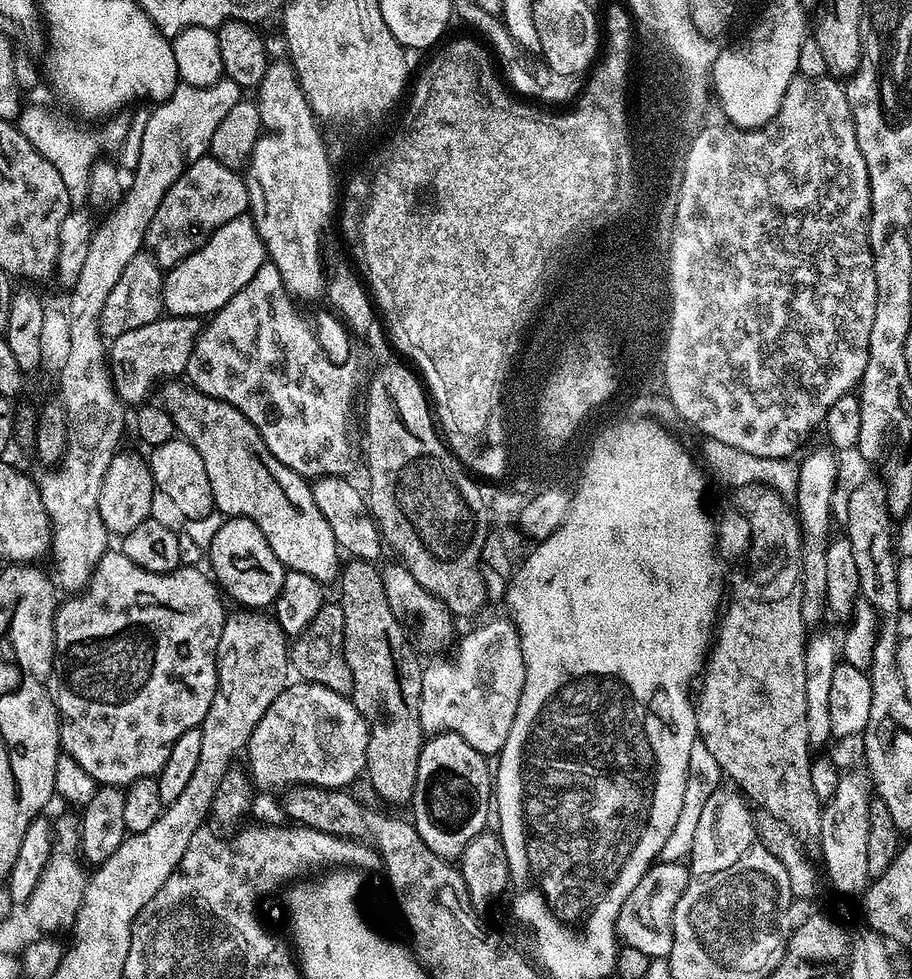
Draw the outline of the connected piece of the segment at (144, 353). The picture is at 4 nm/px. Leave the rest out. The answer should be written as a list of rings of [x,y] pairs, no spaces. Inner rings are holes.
[[[161,316],[146,326],[115,337],[108,357],[113,384],[121,401],[138,406],[149,397],[150,383],[157,378],[170,380],[181,377],[187,371],[190,354],[203,331],[203,325],[203,321],[195,316]]]

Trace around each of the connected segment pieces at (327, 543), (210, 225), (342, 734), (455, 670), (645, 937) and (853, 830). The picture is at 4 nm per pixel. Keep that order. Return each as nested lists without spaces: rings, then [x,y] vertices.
[[[168,382],[163,386],[159,403],[174,418],[177,433],[202,454],[215,511],[225,512],[223,515],[228,518],[250,518],[266,534],[270,550],[274,550],[285,569],[310,574],[310,578],[321,582],[335,581],[342,571],[341,553],[334,530],[322,518],[322,510],[314,506],[312,484],[290,466],[278,462],[258,430],[234,406],[202,394],[187,382]]]
[[[211,155],[195,160],[192,165],[166,190],[166,198],[162,198],[162,206],[154,214],[154,222],[148,227],[147,251],[150,253],[156,265],[162,270],[174,267],[182,262],[190,254],[194,254],[205,242],[212,237],[226,222],[245,215],[248,212],[248,185],[245,177],[237,169],[222,166]]]
[[[293,682],[266,710],[262,722],[254,730],[248,740],[246,757],[250,776],[261,788],[287,789],[289,786],[312,784],[316,788],[349,787],[351,780],[361,779],[368,767],[368,724],[362,714],[354,707],[351,699],[342,694],[334,694],[334,690],[326,690],[326,686],[318,686],[307,682]]]
[[[511,619],[492,620],[489,624],[484,624],[481,628],[476,628],[464,641],[455,649],[456,660],[444,660],[438,664],[427,665],[424,668],[424,677],[422,678],[422,694],[420,695],[420,725],[426,734],[441,734],[443,732],[453,732],[462,737],[470,746],[474,746],[486,758],[495,757],[506,746],[506,738],[510,738],[510,726],[514,726],[514,714],[518,710],[518,702],[522,698],[522,690],[526,682],[526,666],[522,658],[522,646],[520,645],[520,635],[516,633],[516,625]]]
[[[657,862],[649,868],[646,874],[642,874],[642,882],[634,886],[630,898],[622,906],[622,910],[616,919],[616,935],[622,941],[623,946],[634,947],[651,958],[666,958],[672,949],[672,923],[674,922],[674,910],[682,898],[690,879],[689,865],[684,862],[663,863]]]
[[[844,778],[824,808],[820,835],[821,857],[826,862],[826,870],[833,888],[842,894],[861,893],[870,882],[867,865],[870,800],[870,792],[867,792],[862,783]]]

